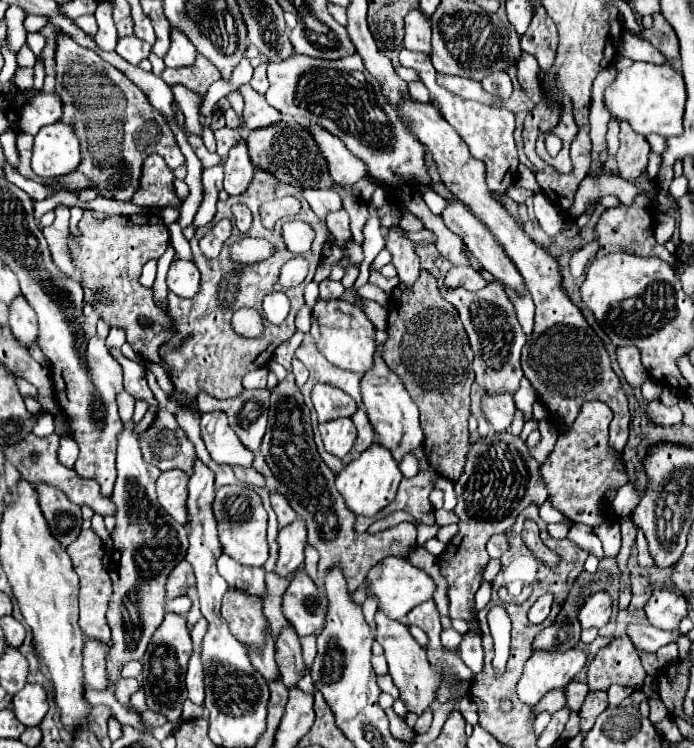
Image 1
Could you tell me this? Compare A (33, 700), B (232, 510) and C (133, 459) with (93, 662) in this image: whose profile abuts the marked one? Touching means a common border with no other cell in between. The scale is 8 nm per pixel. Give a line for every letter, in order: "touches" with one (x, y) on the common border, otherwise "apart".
A: apart
B: apart
C: touches (106, 668)

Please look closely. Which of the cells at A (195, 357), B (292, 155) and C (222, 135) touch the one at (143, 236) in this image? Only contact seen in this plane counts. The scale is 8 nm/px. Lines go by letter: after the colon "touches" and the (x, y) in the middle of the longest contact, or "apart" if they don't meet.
A: touches (168, 340)
B: apart
C: apart

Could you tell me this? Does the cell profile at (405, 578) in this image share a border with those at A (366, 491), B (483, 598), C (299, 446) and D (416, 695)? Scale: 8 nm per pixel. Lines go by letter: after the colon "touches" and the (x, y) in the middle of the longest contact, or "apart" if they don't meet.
A: apart
B: apart
C: touches (381, 560)
D: touches (390, 616)

